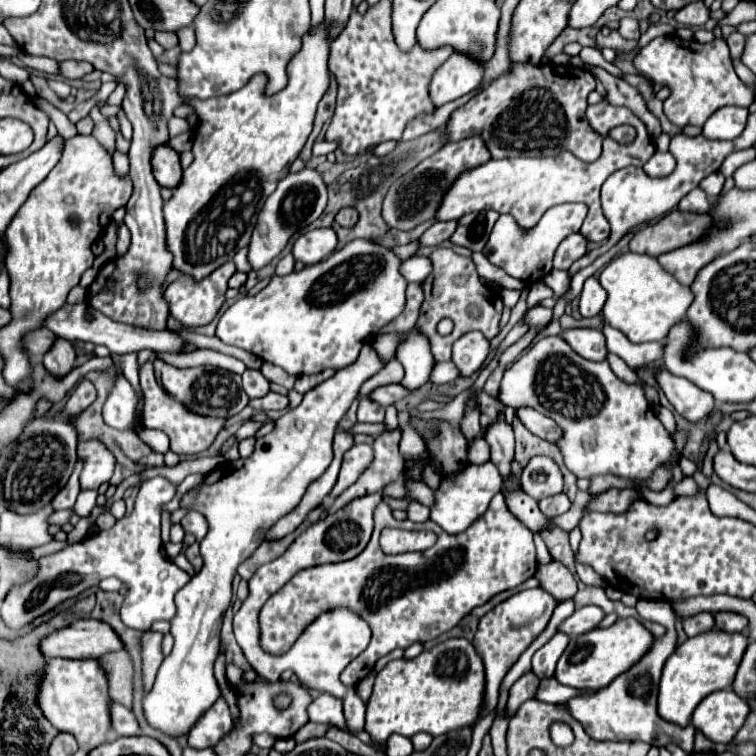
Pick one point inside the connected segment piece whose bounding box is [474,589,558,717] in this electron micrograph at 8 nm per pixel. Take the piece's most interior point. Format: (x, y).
(503, 634)

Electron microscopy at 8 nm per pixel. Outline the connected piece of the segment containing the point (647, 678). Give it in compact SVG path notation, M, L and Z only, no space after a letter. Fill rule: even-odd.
M674 619L668 621L666 633L662 637L654 637L650 651L638 661L638 665L632 665L628 673L618 675L610 685L598 689L596 693L584 693L578 697L572 697L564 703L564 707L570 711L570 715L584 727L584 731L598 741L646 741L650 745L668 745L676 743L686 753L694 751L694 733L696 729L692 725L678 727L674 723L668 723L658 717L656 713L656 695L658 695L658 683L660 673L666 663L666 659L676 649L676 629Z

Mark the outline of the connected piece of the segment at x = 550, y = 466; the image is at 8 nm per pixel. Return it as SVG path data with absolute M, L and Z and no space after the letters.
M534 457L522 471L522 487L536 501L558 495L562 493L562 473L550 457Z

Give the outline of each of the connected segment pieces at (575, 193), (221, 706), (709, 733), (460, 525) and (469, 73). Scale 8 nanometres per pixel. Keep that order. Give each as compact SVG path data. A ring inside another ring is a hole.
M606 97L596 103L588 105L586 109L586 121L590 127L602 135L602 155L594 163L584 163L572 153L558 153L554 157L524 157L524 159L490 159L484 165L478 165L474 169L464 171L456 177L456 181L446 191L446 197L442 197L442 205L438 207L436 221L456 221L466 213L486 211L492 209L500 215L508 213L516 219L516 223L522 229L532 229L546 209L562 203L584 203L588 205L588 215L582 225L582 235L588 241L604 241L610 235L610 223L606 221L602 207L600 207L600 187L612 175L614 171L622 167L642 167L656 151L654 139L648 135L646 125L630 113L626 107L616 107L606 101ZM616 125L632 125L636 129L636 139L632 143L618 143L608 133Z
M218 697L218 701L196 721L192 731L188 733L188 745L194 749L206 749L220 741L222 735L226 735L232 727L232 715L228 709L228 703L224 697Z
M716 691L702 699L692 715L692 725L714 743L728 745L744 725L750 705L734 691Z
M492 461L482 465L468 465L462 473L444 477L436 495L436 505L430 509L430 519L438 523L446 533L466 531L486 509L496 493L502 491L502 477Z
M454 53L432 75L432 81L428 85L432 105L442 107L444 103L460 99L462 95L474 91L480 85L482 75L484 67L478 65L478 61L462 53Z

